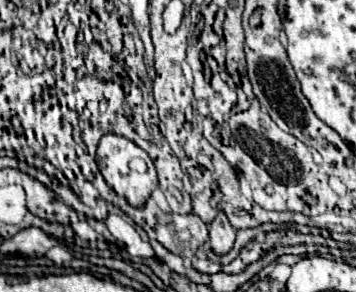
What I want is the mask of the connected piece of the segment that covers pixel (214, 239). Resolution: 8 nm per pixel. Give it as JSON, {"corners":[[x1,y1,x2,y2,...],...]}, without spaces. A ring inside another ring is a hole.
{"corners":[[218,212,218,216,208,224,208,230,210,230,210,244,212,244,212,250,216,254,226,254,232,244,234,244,234,238,236,238,236,230,232,228,232,224,228,222,226,214]]}

